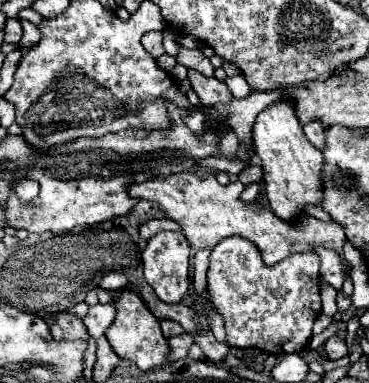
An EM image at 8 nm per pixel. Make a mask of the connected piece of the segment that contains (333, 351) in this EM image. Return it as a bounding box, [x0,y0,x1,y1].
[323,335,349,361]

